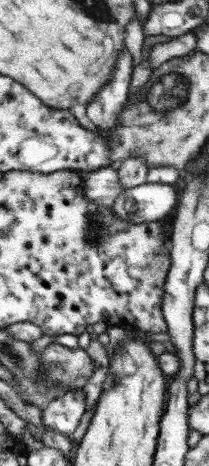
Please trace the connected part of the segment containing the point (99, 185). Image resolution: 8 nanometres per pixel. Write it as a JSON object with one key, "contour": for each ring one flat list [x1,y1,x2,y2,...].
{"contour":[[110,167,92,172,83,170,83,195,94,202,99,200,110,202,115,196,119,196,123,192,123,187,119,185,117,175,116,170]]}

